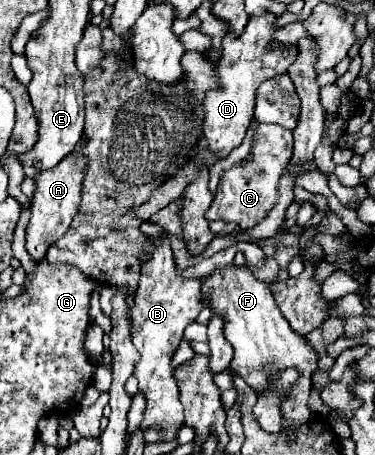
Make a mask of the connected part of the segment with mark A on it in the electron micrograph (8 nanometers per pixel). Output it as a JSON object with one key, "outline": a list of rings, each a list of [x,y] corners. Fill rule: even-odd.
{"outline":[[[78,146],[78,150],[74,154],[70,154],[70,158],[64,158],[54,170],[44,170],[36,178],[38,190],[34,194],[34,202],[30,208],[32,218],[26,228],[26,250],[34,262],[44,260],[46,250],[58,238],[62,238],[62,234],[68,230],[74,214],[78,212],[80,196],[82,196],[82,172],[80,170],[82,170],[82,146]]]}

